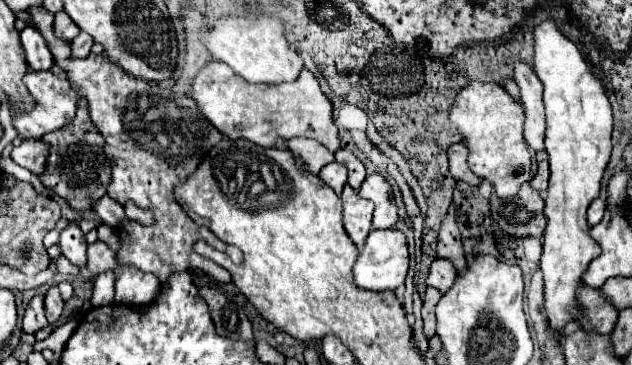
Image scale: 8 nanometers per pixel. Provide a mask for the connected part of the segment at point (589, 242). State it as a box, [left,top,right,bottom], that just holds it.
[535,21,613,341]

